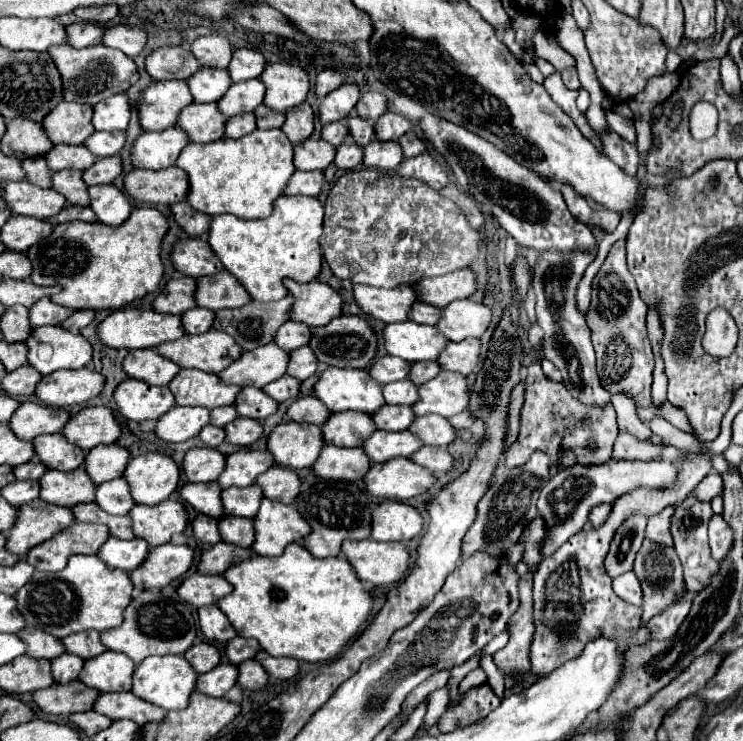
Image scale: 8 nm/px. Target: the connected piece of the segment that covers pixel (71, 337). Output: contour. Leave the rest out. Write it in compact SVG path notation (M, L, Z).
M62 327L32 329L24 343L28 347L28 363L40 375L58 369L80 369L92 361L90 343L80 333Z

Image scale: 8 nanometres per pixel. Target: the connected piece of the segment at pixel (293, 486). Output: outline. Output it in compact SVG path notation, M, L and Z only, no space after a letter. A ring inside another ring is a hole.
M270 467L262 477L258 477L256 485L262 489L264 497L278 503L294 503L298 491L300 491L300 479L296 471L288 467Z

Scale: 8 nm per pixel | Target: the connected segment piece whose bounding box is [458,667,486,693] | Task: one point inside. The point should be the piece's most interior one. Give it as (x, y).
(477, 677)

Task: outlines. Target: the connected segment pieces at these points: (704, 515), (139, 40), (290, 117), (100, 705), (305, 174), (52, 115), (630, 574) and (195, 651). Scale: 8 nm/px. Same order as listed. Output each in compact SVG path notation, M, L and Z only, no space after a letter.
M692 495L686 497L682 503L676 505L676 511L672 515L672 537L674 537L674 549L682 561L684 567L684 581L686 581L686 589L690 591L698 591L704 585L708 585L710 577L718 571L716 567L720 565L718 561L714 561L710 557L710 547L708 547L708 519L712 517L712 509L710 503L706 501L696 501Z
M130 25L104 27L102 43L106 47L126 53L128 57L136 57L142 51L142 47L146 45L146 33L140 31L138 27L130 27Z
M302 103L302 105L296 105L294 109L288 109L282 131L286 133L286 137L290 137L292 143L300 143L308 139L310 133L314 131L314 113L310 105Z
M130 691L124 693L100 693L94 701L94 711L114 719L132 719L138 725L144 725L148 721L162 721L166 717L166 711L138 699Z
M294 171L286 185L286 195L318 195L324 183L322 171Z
M62 101L42 119L42 129L46 131L52 143L80 145L88 135L94 133L90 119L92 119L90 105Z
M626 571L614 579L614 593L632 605L642 603L642 589L640 589L640 581L634 575L634 571Z
M196 643L192 645L186 653L184 653L186 661L190 661L190 665L194 667L196 673L206 673L210 669L214 669L220 663L220 651L210 645L210 643Z

